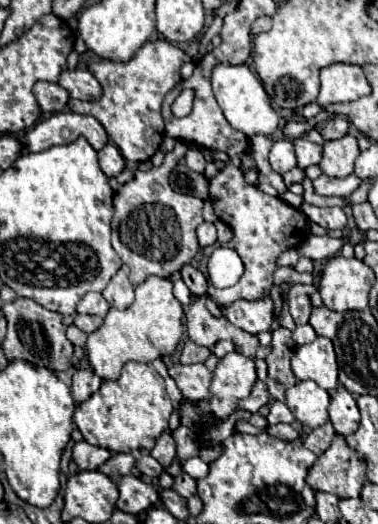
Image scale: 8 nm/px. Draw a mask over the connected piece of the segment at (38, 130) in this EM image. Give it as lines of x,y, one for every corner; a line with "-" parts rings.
57,112
51,114
47,120
35,124
23,136
25,152
41,152
55,144
69,144
75,136
83,136
97,152
109,142
105,128
93,118
75,112

